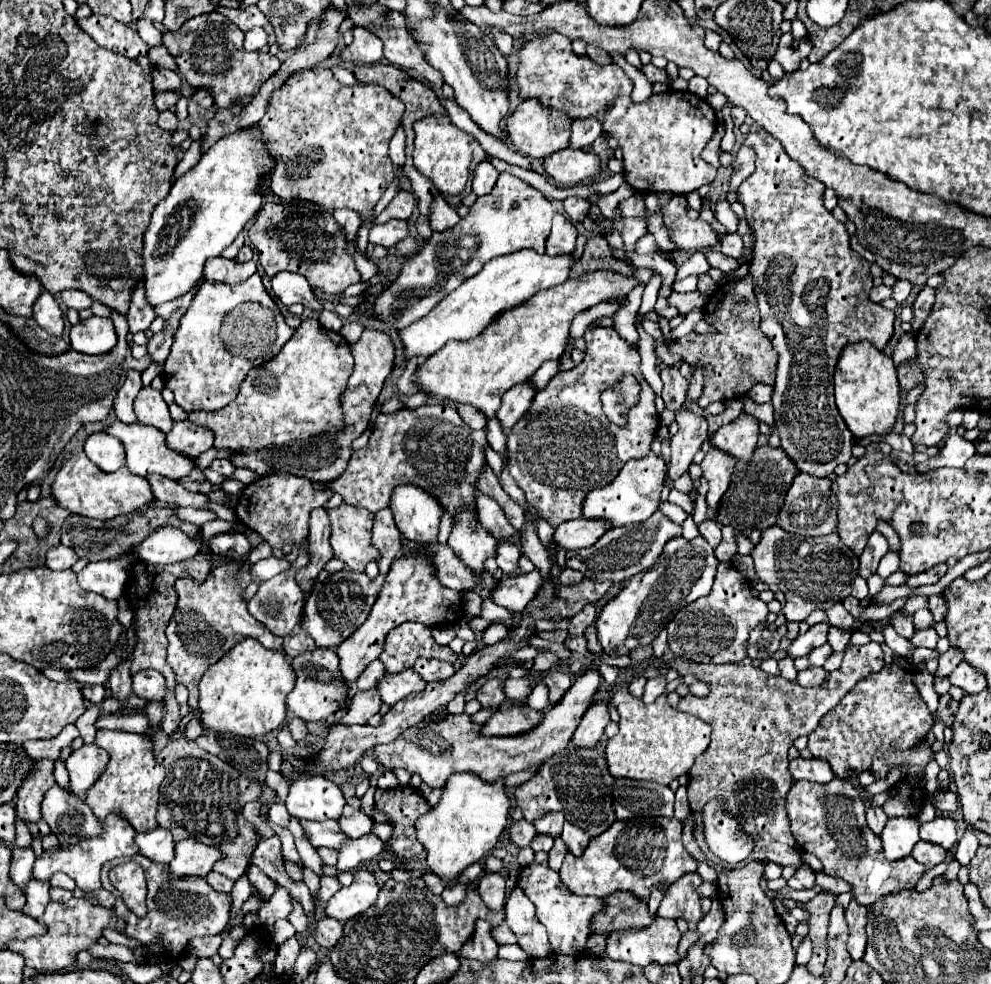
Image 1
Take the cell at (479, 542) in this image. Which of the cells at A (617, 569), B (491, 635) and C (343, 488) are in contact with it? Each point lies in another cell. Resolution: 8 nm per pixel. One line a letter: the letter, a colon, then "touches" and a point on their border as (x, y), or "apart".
A: apart
B: apart
C: touches (464, 510)

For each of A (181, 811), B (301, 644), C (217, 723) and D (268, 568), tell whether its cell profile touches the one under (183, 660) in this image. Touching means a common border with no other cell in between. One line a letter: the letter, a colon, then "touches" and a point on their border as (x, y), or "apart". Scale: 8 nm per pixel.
A: apart
B: touches (283, 645)
C: touches (226, 653)
D: touches (250, 573)

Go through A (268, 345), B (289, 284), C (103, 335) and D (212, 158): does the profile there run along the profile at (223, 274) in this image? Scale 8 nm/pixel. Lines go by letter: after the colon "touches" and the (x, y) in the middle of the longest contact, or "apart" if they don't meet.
A: touches (236, 282)
B: apart
C: apart
D: touches (205, 262)

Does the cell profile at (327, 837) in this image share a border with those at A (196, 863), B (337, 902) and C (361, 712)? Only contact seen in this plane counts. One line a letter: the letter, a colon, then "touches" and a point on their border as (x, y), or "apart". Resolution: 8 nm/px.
A: apart
B: apart
C: apart

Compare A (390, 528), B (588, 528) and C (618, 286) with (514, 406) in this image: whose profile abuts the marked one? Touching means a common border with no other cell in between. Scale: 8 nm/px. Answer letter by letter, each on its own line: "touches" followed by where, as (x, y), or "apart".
A: apart
B: apart
C: touches (505, 392)

